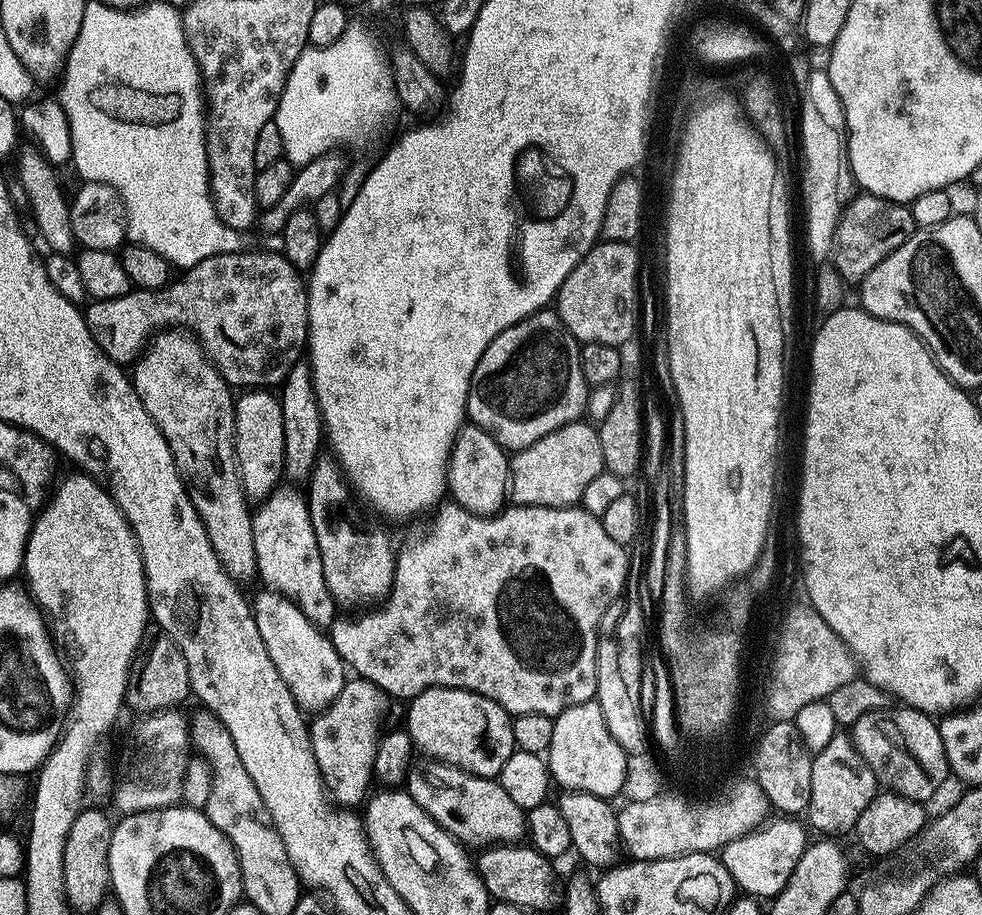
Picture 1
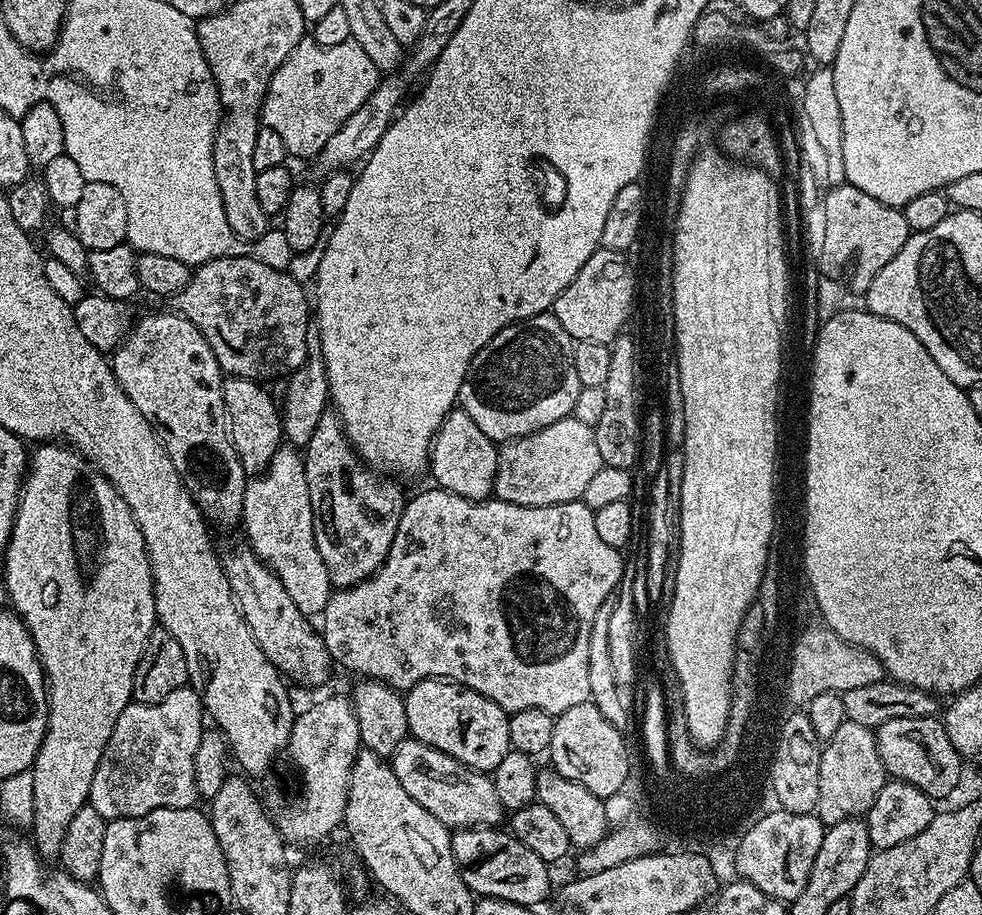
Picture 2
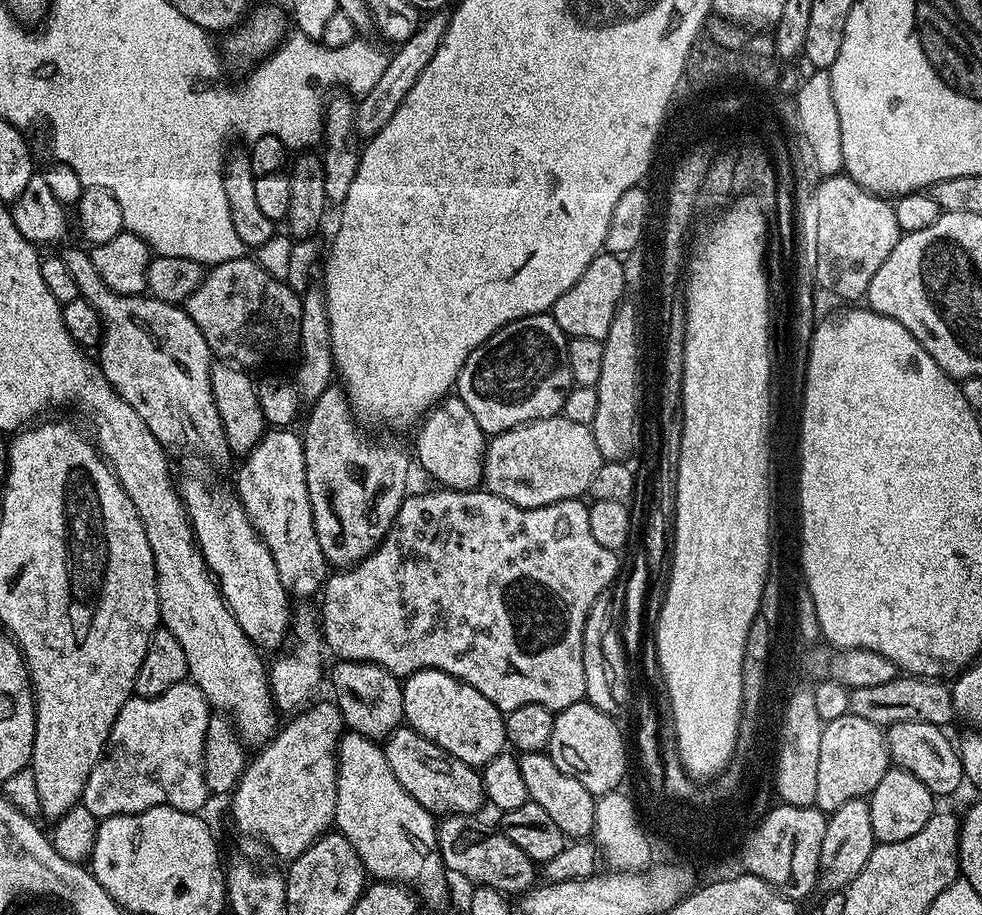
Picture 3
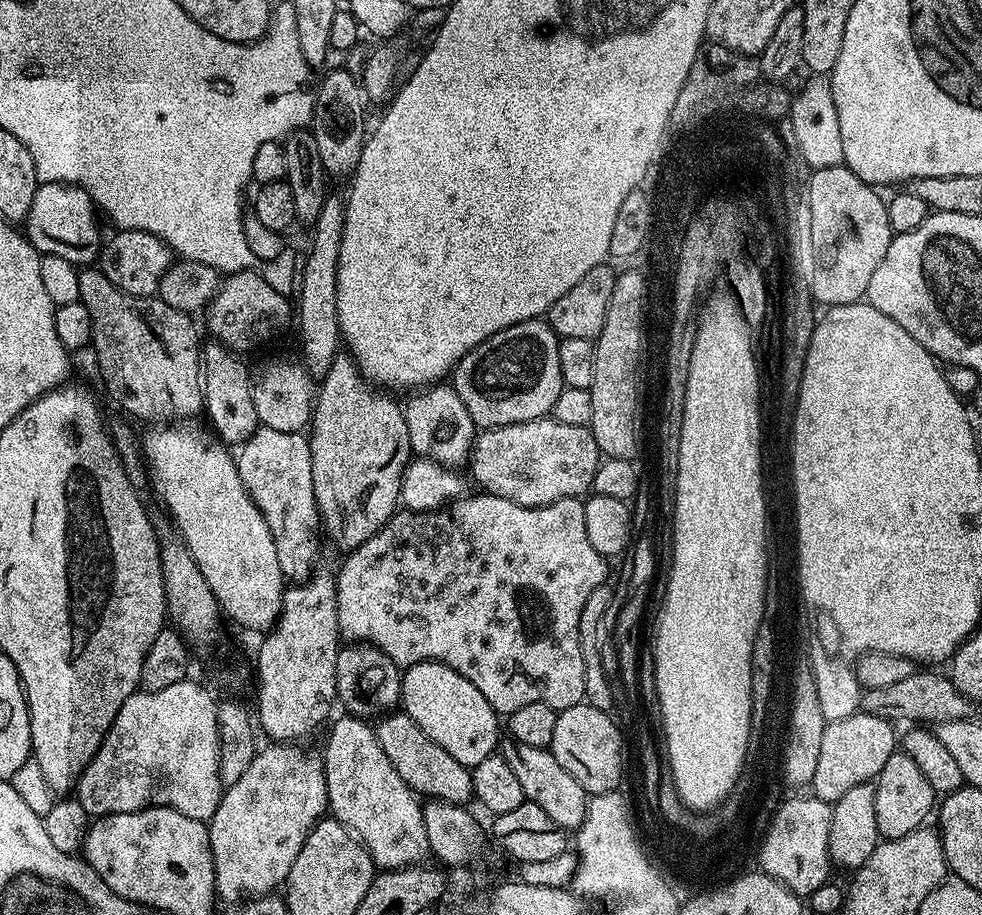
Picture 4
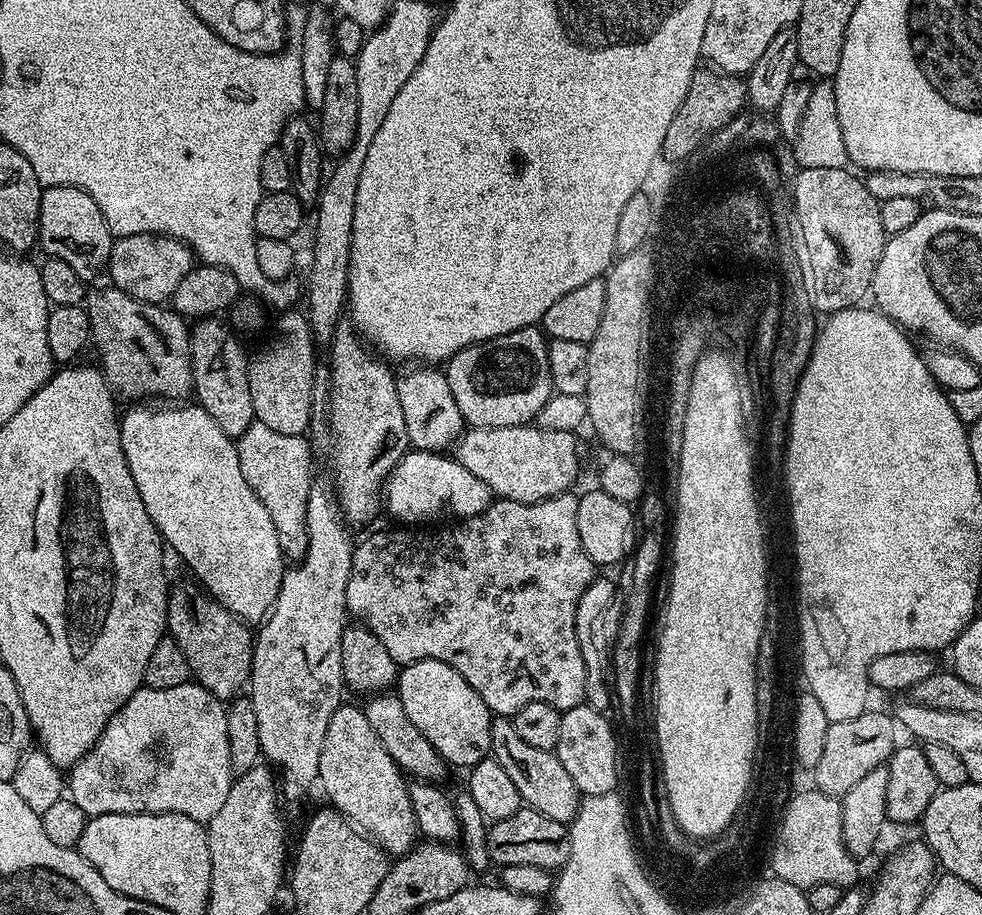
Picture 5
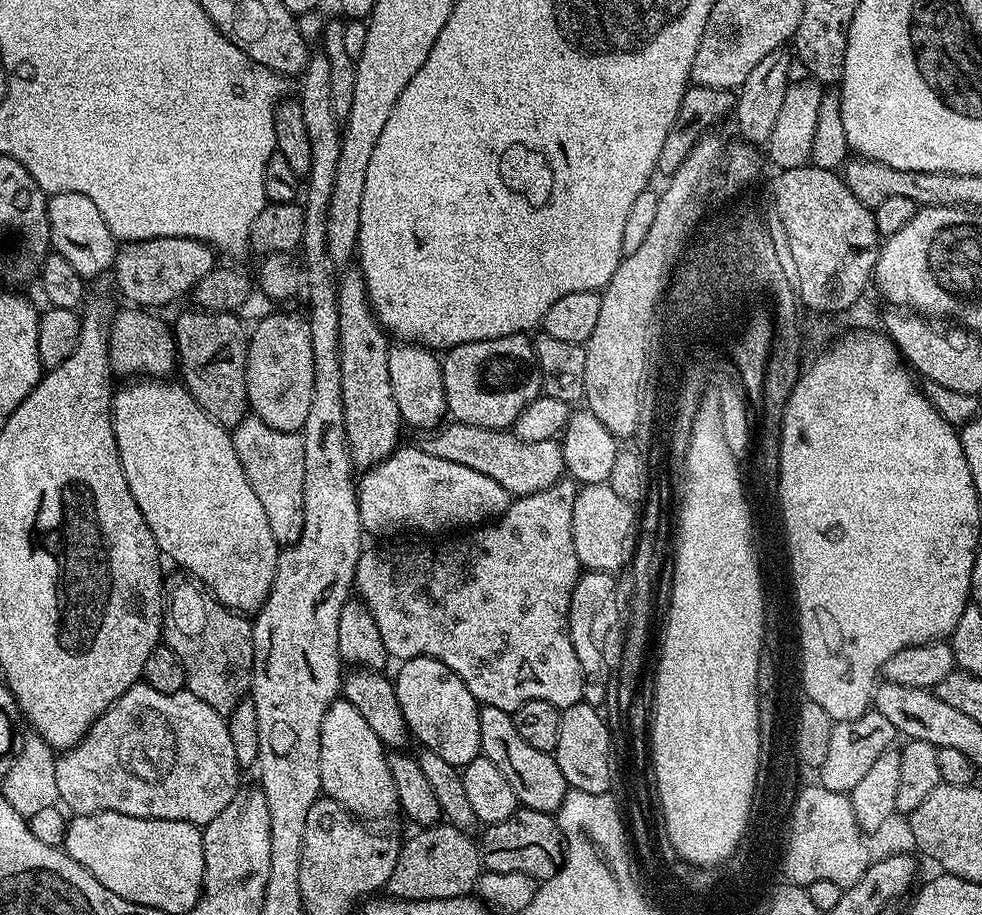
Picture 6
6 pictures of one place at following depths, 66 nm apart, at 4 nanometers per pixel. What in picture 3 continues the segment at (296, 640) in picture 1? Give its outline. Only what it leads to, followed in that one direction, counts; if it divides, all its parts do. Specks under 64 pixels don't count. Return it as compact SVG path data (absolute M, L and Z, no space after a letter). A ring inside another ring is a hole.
M188 480L179 485L179 490L192 523L196 545L216 577L220 593L238 626L242 626L257 648L279 649L289 639L294 608L288 605L290 594L282 586L282 578L278 578L278 566L274 566L266 542L257 534L252 519L245 514L239 496L231 487L219 488L204 480Z

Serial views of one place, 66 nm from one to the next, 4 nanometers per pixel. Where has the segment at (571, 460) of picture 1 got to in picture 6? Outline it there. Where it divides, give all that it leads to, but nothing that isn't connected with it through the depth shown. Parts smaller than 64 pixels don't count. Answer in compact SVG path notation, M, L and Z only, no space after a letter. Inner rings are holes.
M459 422L445 423L429 436L432 437L428 441L423 441L424 451L470 466L470 470L478 470L478 474L486 474L486 478L494 478L494 482L505 488L512 498L546 490L557 484L566 472L563 450L555 439L530 442L521 440L519 435L508 430L479 428Z

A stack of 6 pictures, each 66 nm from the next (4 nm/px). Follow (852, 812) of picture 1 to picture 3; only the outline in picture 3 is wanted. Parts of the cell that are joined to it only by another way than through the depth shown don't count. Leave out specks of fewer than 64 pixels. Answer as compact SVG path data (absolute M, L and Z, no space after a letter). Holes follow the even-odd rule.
M852 713L827 721L821 736L815 807L831 814L846 802L871 796L874 786L882 782L882 774L890 767L890 757L883 727Z

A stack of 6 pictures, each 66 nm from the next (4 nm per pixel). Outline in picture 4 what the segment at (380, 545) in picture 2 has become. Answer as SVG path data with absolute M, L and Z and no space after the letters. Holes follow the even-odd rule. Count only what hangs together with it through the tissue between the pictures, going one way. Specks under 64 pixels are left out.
M346 352L336 356L318 386L309 435L314 496L323 531L342 552L356 549L366 538L376 534L392 519L400 504L401 478L411 461L412 447L403 407L391 396L365 379L355 360Z

